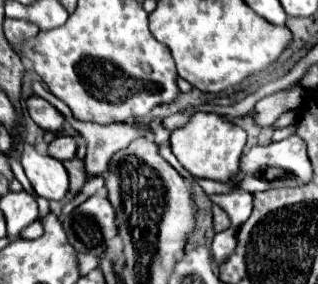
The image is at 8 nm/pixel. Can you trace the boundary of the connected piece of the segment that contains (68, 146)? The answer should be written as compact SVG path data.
M60 135L56 137L50 145L48 145L48 155L60 159L60 161L66 161L66 159L72 159L76 155L76 141L74 137L68 137L68 135Z

